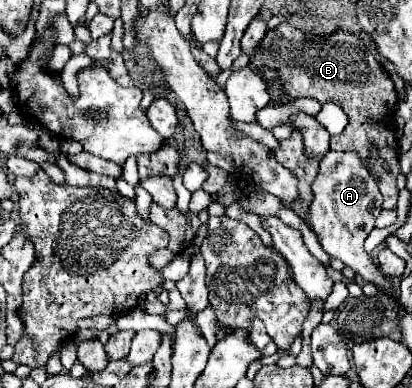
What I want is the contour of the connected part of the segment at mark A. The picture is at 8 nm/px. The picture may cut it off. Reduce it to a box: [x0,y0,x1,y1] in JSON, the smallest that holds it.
[309,152,395,298]

